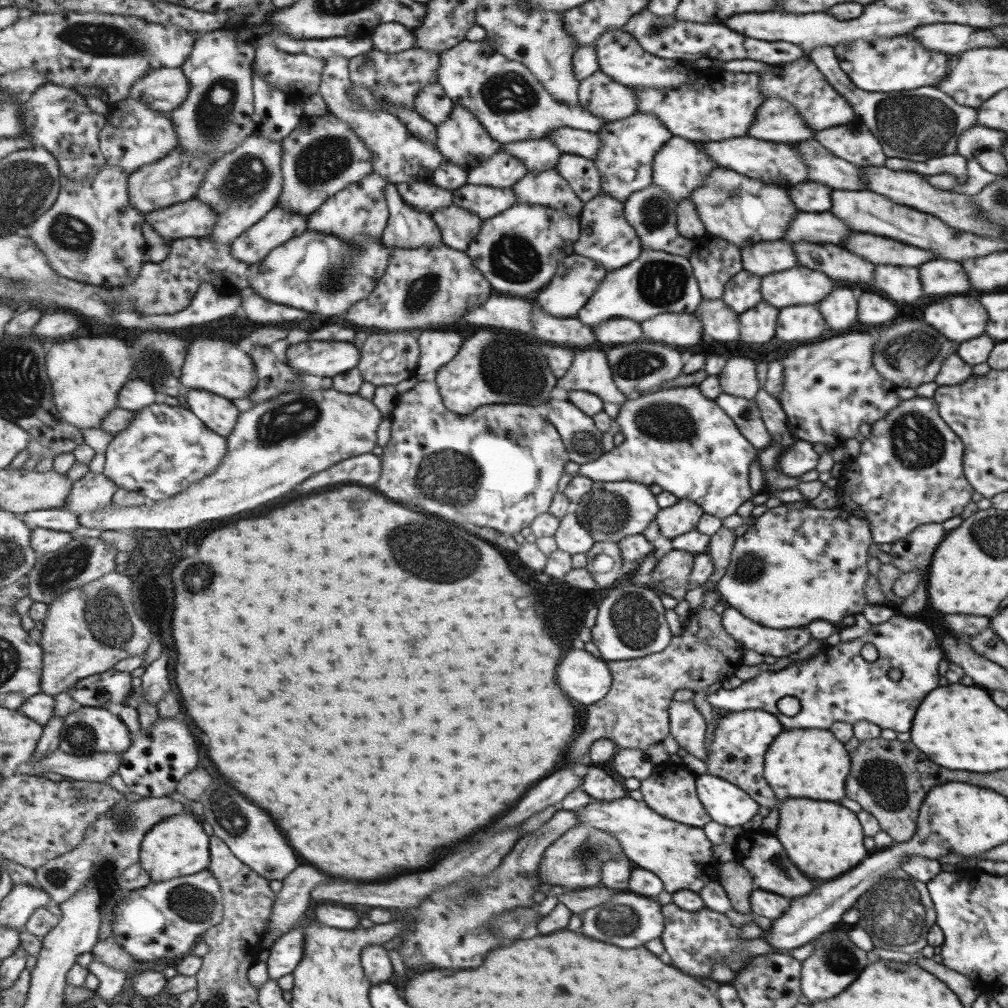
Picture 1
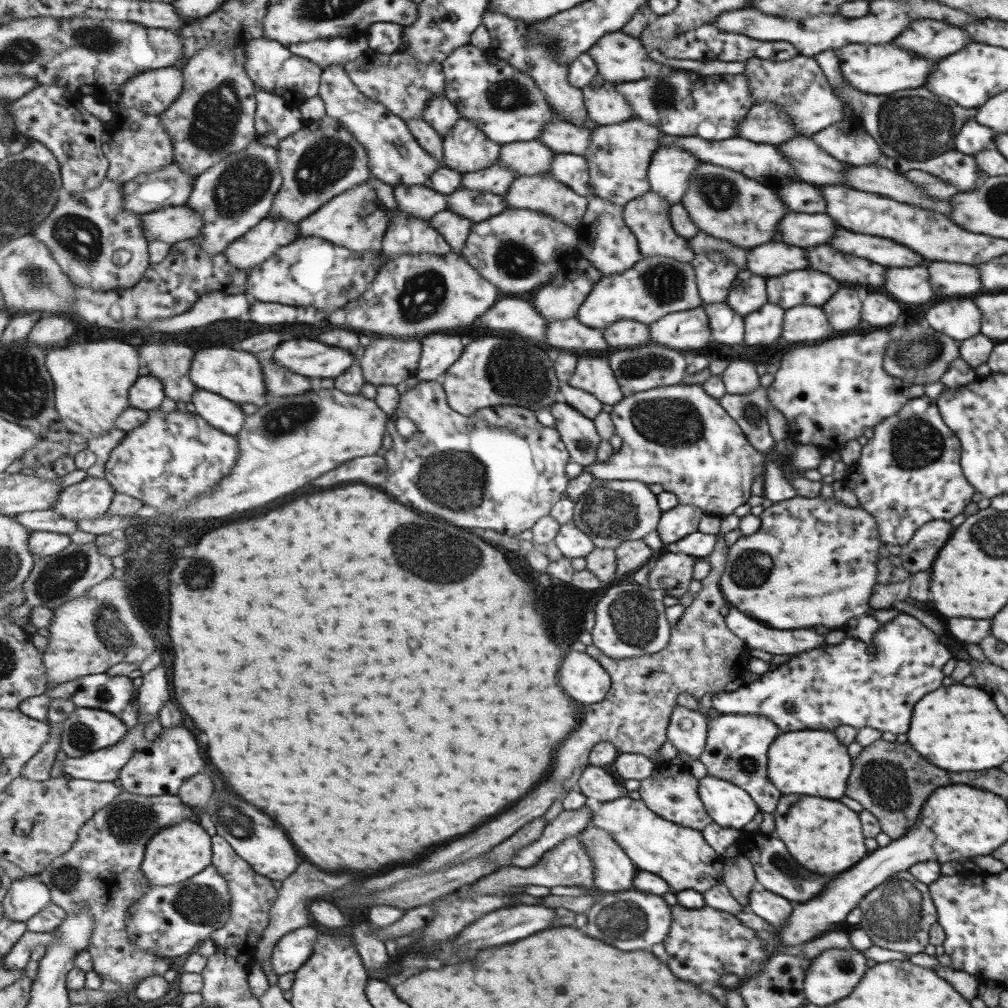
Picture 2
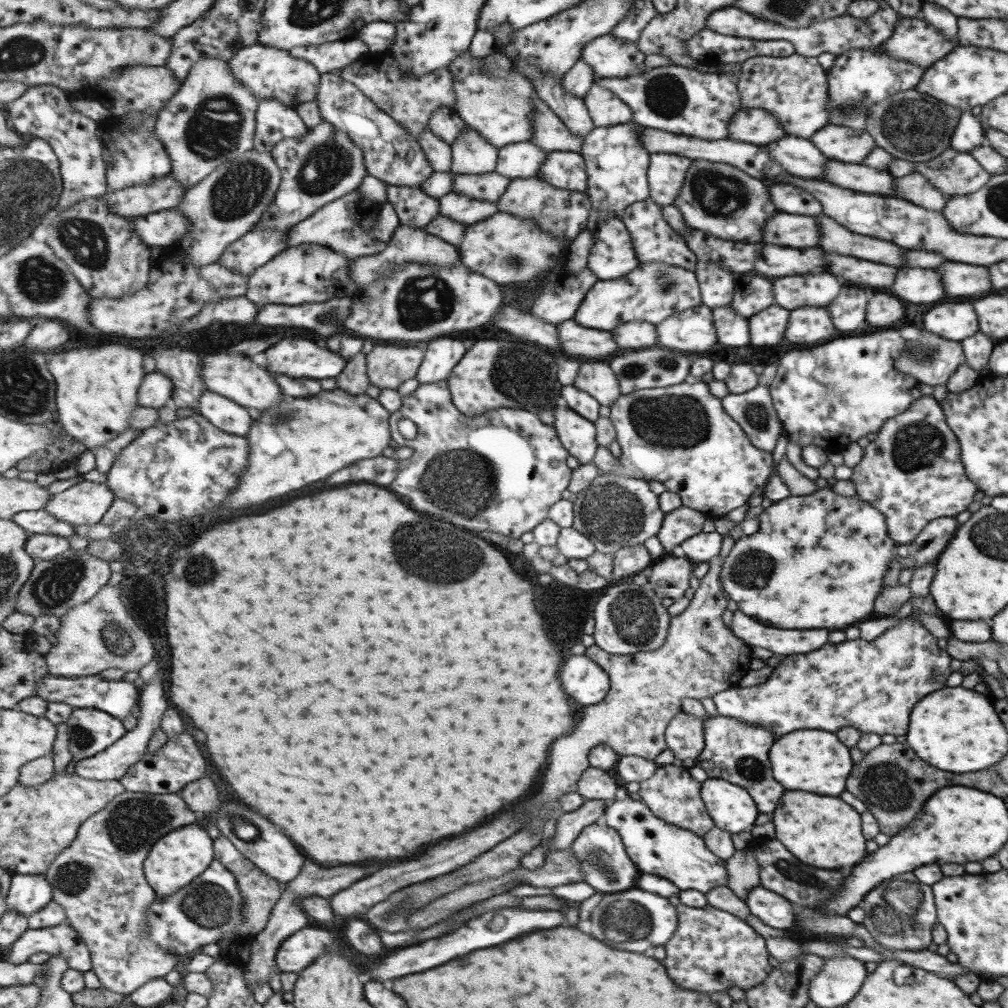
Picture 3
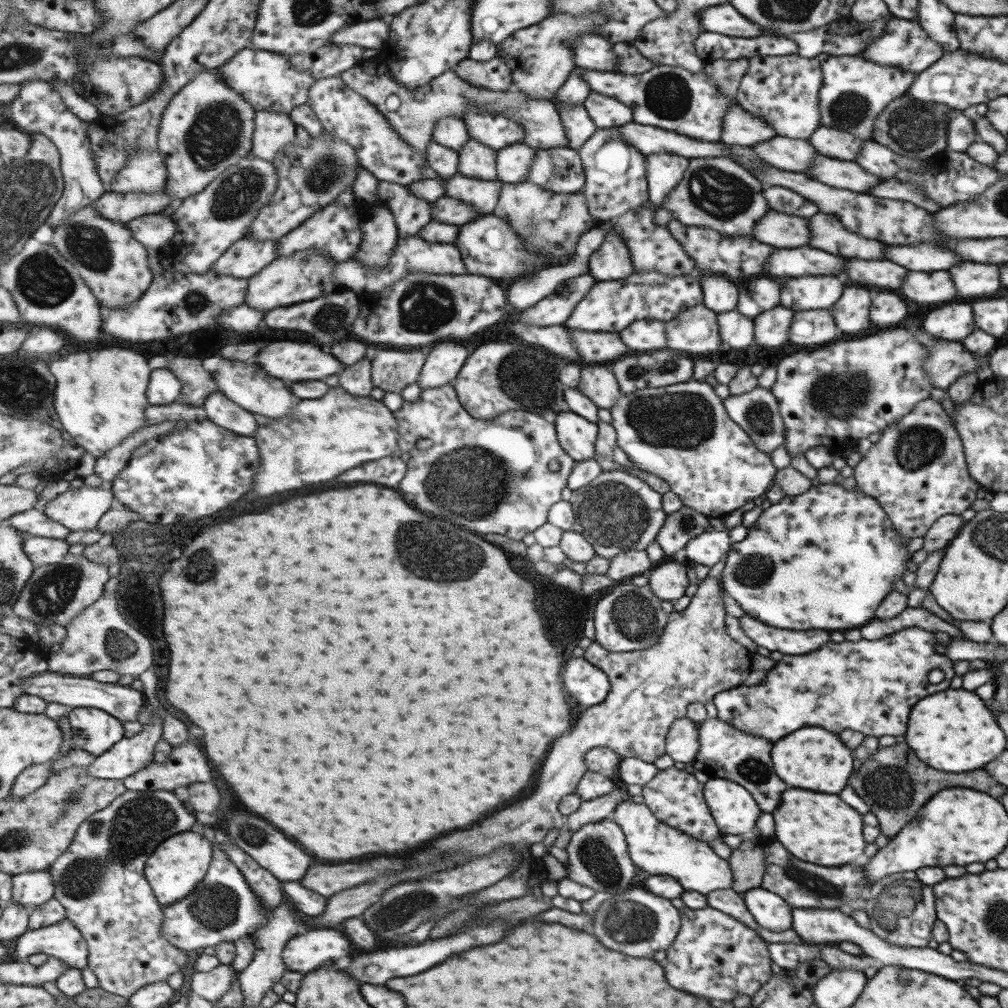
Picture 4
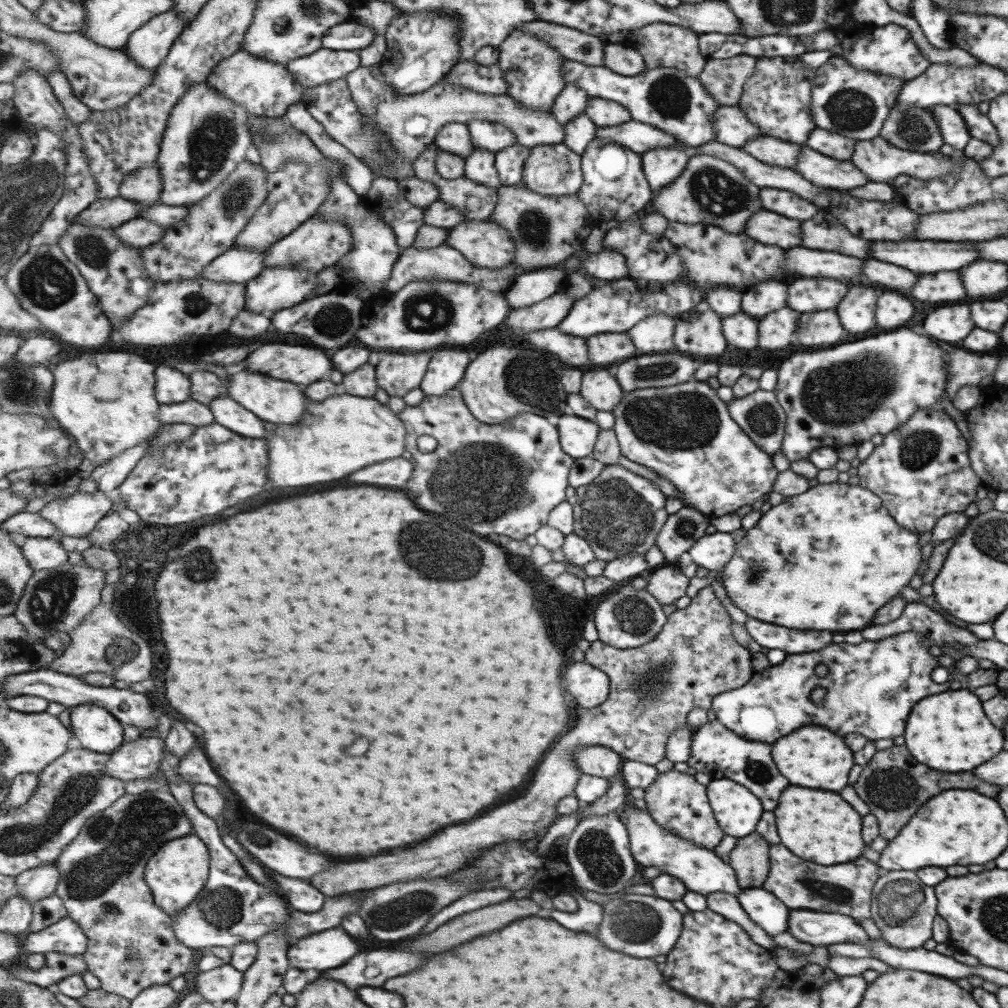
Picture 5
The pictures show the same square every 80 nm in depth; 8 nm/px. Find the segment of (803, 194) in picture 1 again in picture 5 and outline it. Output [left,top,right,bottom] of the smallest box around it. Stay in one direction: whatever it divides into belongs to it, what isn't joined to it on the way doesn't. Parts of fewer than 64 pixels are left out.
[761,188,815,220]

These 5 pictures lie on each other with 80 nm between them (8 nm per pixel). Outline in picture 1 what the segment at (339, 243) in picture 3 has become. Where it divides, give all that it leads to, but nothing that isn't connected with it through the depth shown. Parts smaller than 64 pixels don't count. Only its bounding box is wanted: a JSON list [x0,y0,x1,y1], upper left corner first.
[309,172,390,242]

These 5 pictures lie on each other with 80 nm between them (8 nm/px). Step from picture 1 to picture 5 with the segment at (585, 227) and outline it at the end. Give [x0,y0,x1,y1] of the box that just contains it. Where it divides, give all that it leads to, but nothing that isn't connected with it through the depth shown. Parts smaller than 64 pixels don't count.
[581,248,630,283]

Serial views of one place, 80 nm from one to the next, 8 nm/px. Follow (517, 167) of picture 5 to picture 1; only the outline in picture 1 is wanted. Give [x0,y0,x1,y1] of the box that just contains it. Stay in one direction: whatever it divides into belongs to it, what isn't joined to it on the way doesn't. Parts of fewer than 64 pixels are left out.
[502,137,563,172]

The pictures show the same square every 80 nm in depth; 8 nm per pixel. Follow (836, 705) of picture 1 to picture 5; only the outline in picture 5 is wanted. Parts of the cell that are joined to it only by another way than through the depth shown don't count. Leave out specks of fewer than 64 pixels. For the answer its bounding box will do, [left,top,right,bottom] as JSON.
[711,632,947,744]

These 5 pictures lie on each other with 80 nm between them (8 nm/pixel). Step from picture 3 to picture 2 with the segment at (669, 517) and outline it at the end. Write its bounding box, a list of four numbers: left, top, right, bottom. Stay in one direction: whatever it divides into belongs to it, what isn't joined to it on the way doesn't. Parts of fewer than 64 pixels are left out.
[658,503,703,546]

